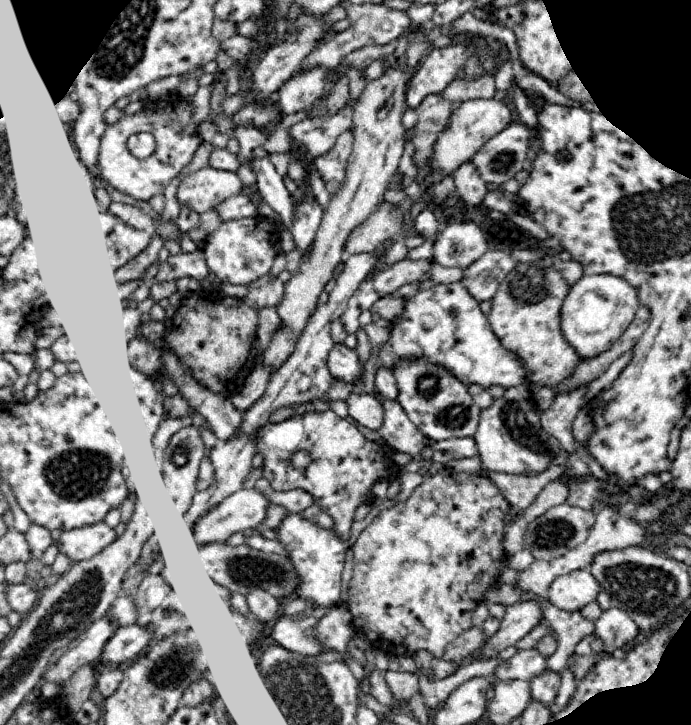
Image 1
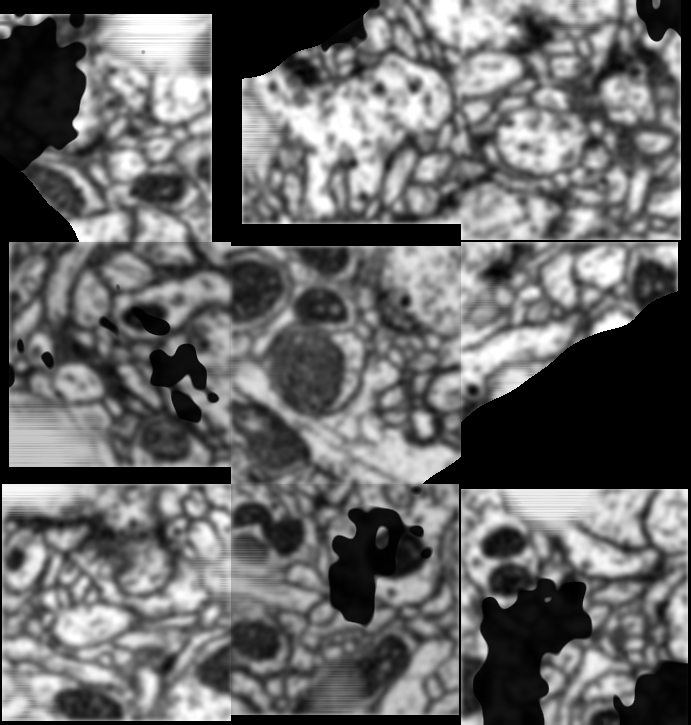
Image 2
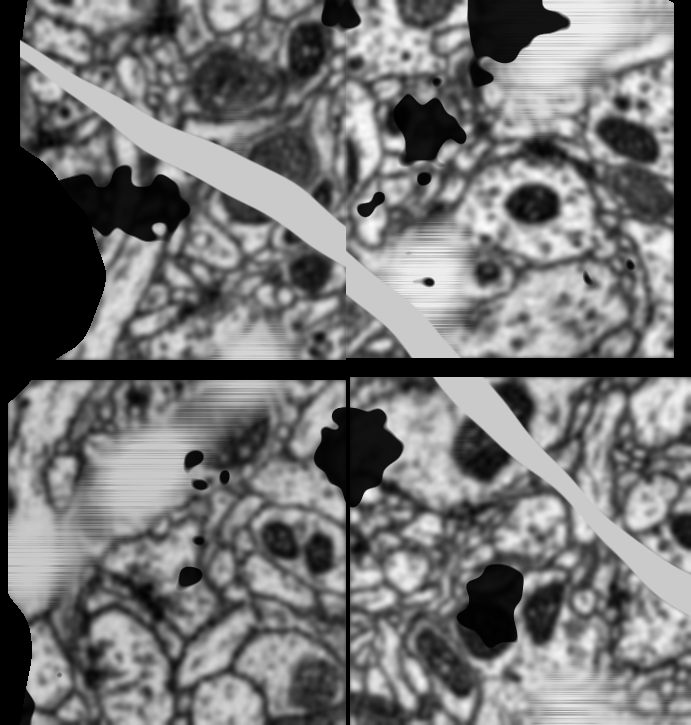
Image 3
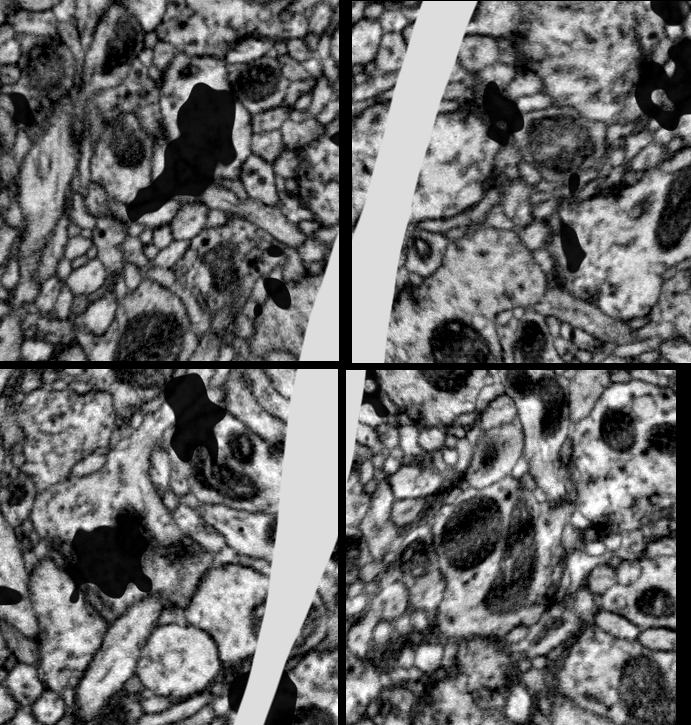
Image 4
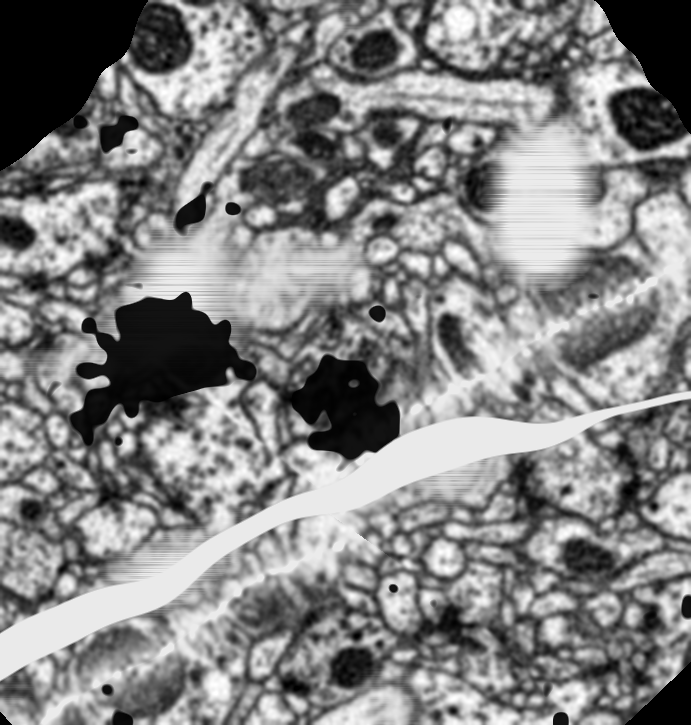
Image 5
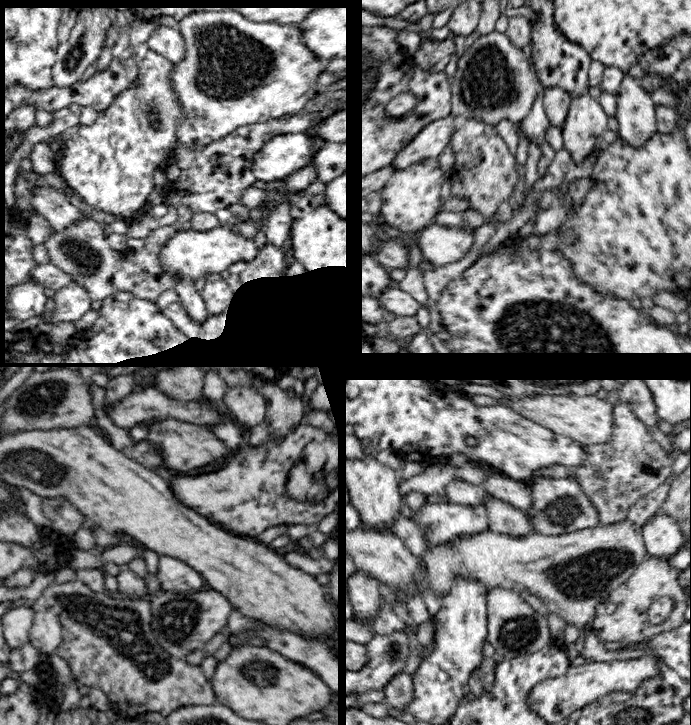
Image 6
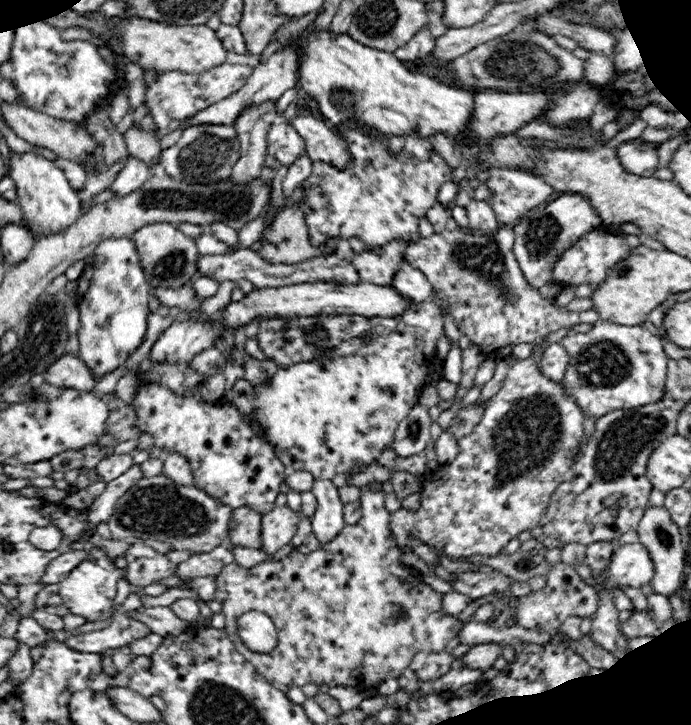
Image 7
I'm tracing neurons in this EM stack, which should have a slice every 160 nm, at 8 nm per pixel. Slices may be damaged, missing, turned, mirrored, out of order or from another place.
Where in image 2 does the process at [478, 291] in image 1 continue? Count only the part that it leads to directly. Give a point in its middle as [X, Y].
[94, 421]

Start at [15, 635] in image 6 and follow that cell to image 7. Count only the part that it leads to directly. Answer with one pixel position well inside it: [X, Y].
[375, 266]

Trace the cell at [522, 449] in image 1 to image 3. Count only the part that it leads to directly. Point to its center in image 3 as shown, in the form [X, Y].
[265, 578]

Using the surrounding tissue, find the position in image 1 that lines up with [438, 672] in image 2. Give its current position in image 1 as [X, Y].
[146, 591]

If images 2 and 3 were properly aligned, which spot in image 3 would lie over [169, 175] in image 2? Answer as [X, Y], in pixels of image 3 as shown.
[318, 36]

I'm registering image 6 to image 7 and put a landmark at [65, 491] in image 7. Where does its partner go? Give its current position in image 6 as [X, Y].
[430, 50]

